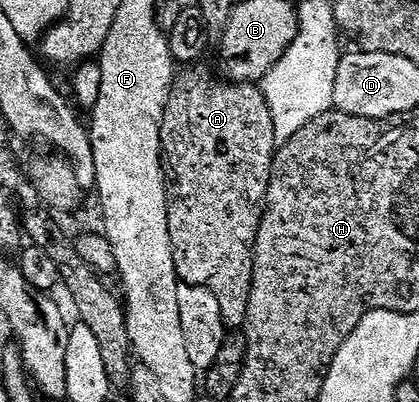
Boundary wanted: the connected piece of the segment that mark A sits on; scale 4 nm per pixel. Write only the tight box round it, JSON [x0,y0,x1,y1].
[161,67,277,327]

